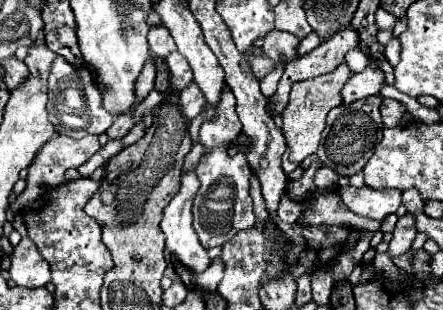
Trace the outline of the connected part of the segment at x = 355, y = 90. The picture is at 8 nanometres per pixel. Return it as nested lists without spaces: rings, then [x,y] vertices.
[[[366,66],[360,74],[354,74],[346,82],[346,86],[342,90],[344,104],[352,104],[352,102],[368,98],[368,96],[378,96],[382,86],[384,86],[384,72],[378,68]]]

